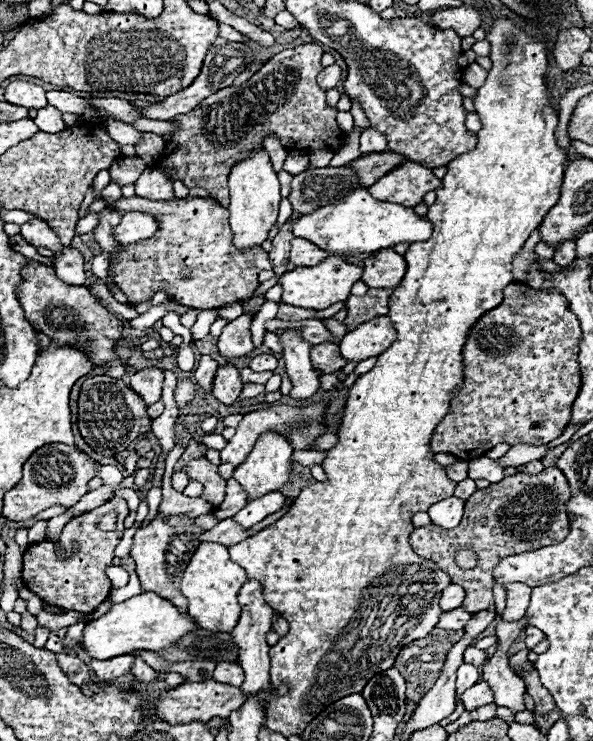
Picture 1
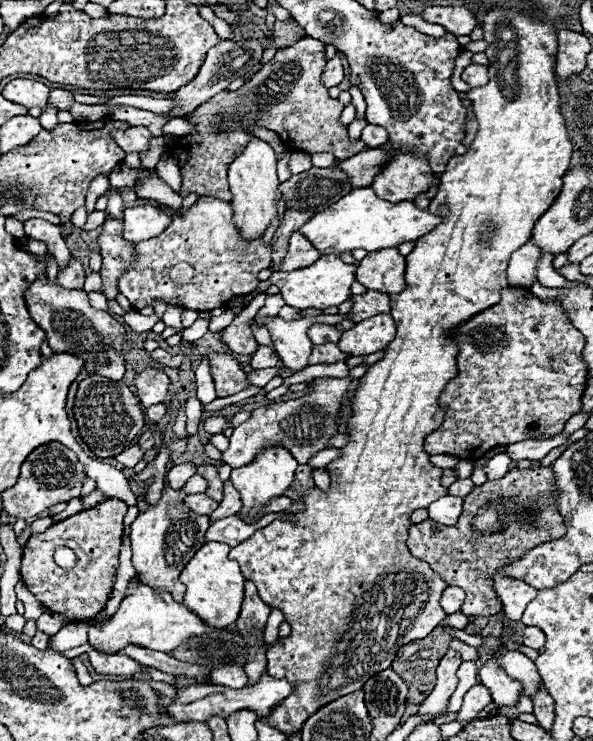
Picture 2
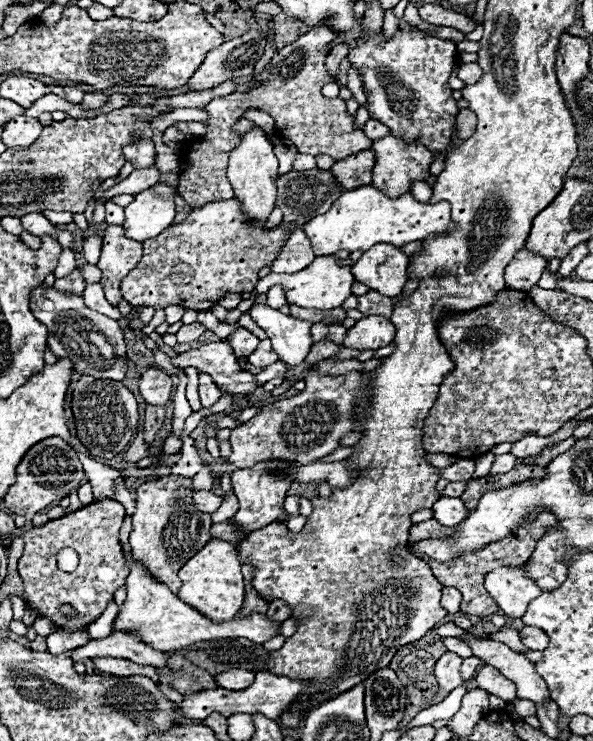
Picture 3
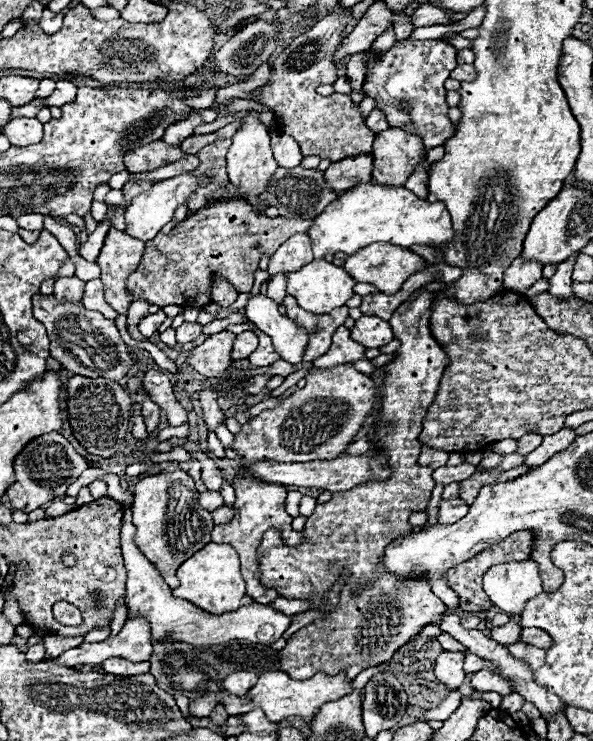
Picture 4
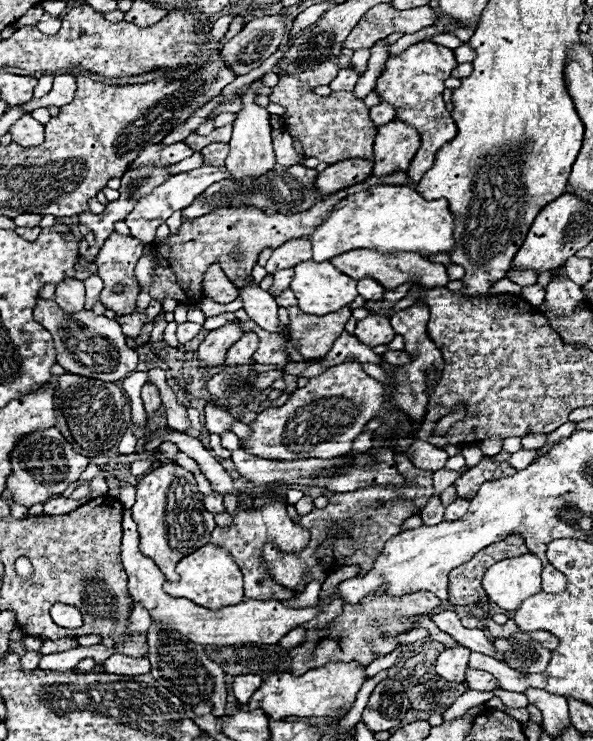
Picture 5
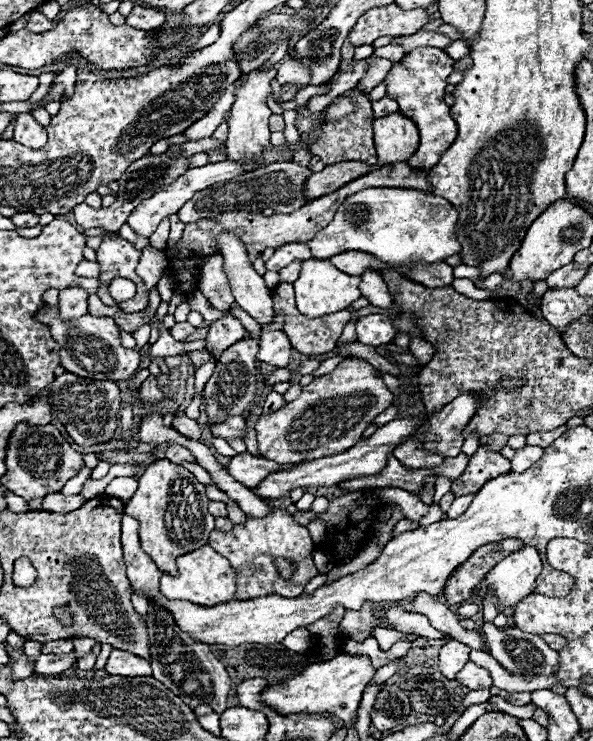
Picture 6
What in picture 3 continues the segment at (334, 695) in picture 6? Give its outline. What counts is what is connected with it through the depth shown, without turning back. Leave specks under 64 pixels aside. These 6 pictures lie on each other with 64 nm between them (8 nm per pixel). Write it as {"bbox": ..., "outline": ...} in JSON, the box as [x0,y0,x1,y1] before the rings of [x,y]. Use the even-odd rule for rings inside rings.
{"bbox":[176,672,308,720],"outline":[[[258,672],[256,680],[252,686],[244,688],[244,690],[226,690],[226,688],[214,688],[214,690],[202,690],[202,692],[194,692],[184,696],[182,704],[176,708],[184,718],[192,718],[192,720],[204,720],[208,718],[212,712],[218,712],[222,716],[232,716],[232,714],[240,714],[240,712],[250,712],[250,714],[264,714],[266,718],[276,720],[282,710],[286,710],[300,692],[304,692],[308,684],[300,682],[300,680],[290,680],[286,676],[274,676],[268,672]]]}

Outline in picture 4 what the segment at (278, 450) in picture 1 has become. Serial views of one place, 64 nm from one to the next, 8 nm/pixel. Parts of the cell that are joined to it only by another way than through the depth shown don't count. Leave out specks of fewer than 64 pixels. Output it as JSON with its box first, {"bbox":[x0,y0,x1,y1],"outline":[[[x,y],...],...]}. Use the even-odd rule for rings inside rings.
{"bbox":[212,474,302,604],"outline":[[[238,474],[234,480],[234,490],[236,490],[236,514],[228,524],[220,524],[214,526],[212,530],[212,542],[220,542],[220,544],[230,544],[236,548],[238,556],[240,556],[240,568],[242,568],[242,576],[246,580],[246,594],[250,598],[254,598],[260,604],[268,604],[274,598],[278,598],[276,590],[266,590],[260,586],[258,576],[258,562],[256,562],[256,546],[260,544],[262,534],[268,528],[276,528],[282,534],[282,540],[288,546],[296,546],[302,542],[302,532],[294,532],[290,522],[292,516],[286,514],[284,510],[284,500],[286,500],[286,486],[284,484],[268,484],[260,478],[254,478],[252,474]]]}

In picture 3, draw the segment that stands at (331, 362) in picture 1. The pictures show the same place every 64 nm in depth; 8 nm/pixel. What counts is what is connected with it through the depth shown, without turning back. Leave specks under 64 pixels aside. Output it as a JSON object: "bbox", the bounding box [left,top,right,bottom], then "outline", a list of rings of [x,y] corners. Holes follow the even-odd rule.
{"bbox":[306,340,340,366],"outline":[[[326,340],[326,342],[318,342],[318,344],[312,346],[310,354],[306,356],[306,362],[312,366],[312,364],[316,364],[316,362],[320,362],[320,360],[334,358],[338,352],[340,352],[340,348],[338,348],[334,342],[328,342],[328,340]]]}

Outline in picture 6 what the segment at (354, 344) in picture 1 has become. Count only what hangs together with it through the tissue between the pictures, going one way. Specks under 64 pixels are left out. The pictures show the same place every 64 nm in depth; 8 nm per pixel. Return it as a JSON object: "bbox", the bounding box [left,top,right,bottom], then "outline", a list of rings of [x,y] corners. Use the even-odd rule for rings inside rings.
{"bbox":[356,314,396,346],"outline":[[[370,314],[358,320],[356,334],[358,334],[358,342],[368,344],[368,346],[380,346],[380,344],[392,342],[396,336],[396,330],[388,316]]]}

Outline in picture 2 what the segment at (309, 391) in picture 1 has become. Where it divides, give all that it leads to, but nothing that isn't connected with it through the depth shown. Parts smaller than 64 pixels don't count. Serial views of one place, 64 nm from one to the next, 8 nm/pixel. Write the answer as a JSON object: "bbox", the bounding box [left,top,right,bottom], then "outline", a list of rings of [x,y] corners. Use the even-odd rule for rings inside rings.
{"bbox":[266,315,350,372],"outline":[[[318,315],[312,318],[300,318],[300,320],[282,320],[282,318],[270,318],[266,328],[272,334],[274,340],[274,348],[278,352],[278,356],[282,358],[284,366],[290,368],[292,372],[300,372],[308,366],[308,358],[310,358],[310,350],[312,350],[312,342],[308,338],[308,326],[316,323],[324,323],[335,325],[350,316],[335,315]]]}

